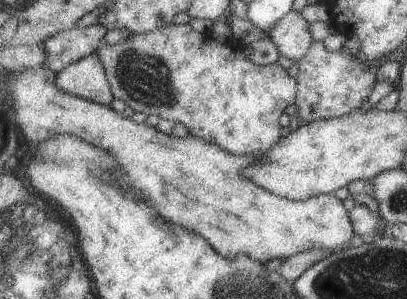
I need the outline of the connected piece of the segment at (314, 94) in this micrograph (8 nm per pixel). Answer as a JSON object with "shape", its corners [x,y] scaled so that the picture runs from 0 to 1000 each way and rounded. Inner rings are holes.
{"shape":[[[771,134],[757,177],[737,201],[737,237],[725,258],[735,278],[727,344],[735,391],[762,411],[833,395],[885,368],[889,344],[919,304],[919,284],[931,261],[931,217],[934,211],[889,207],[845,161],[811,174],[794,134]]]}

